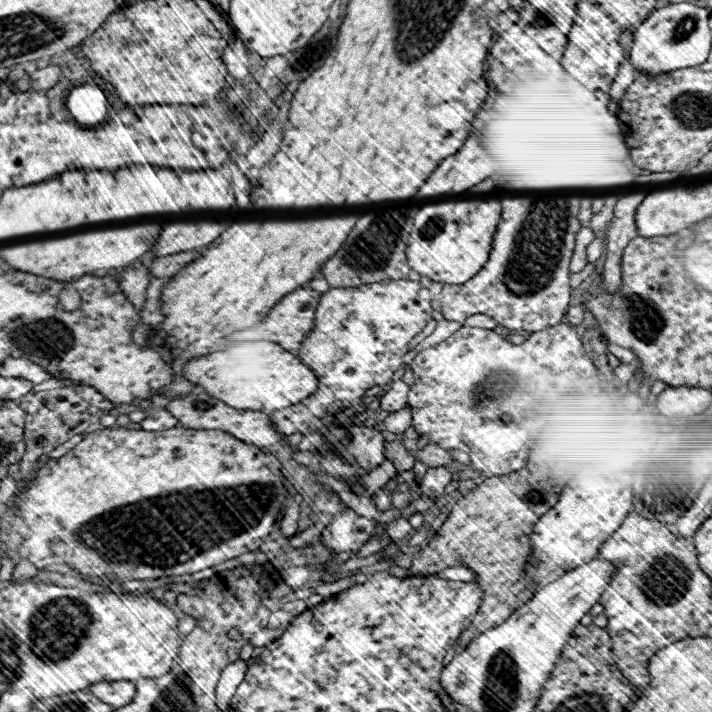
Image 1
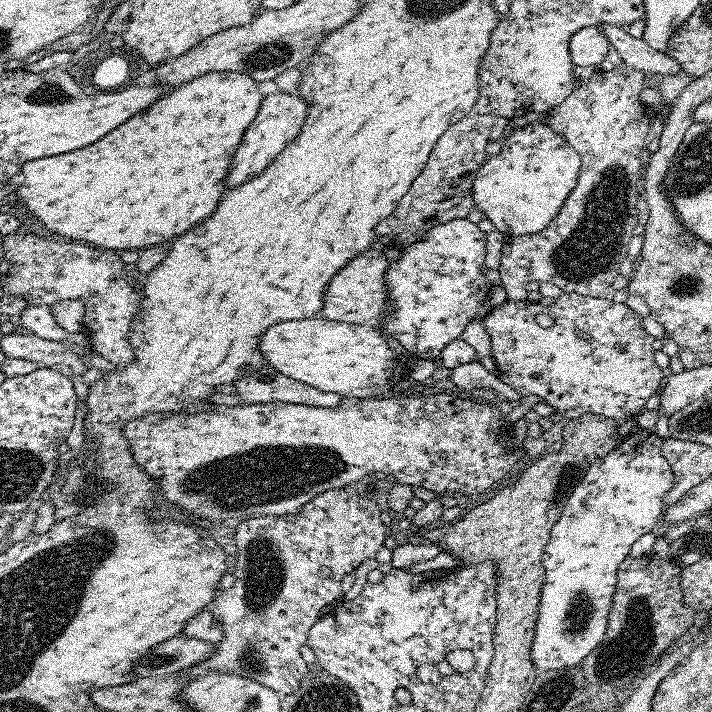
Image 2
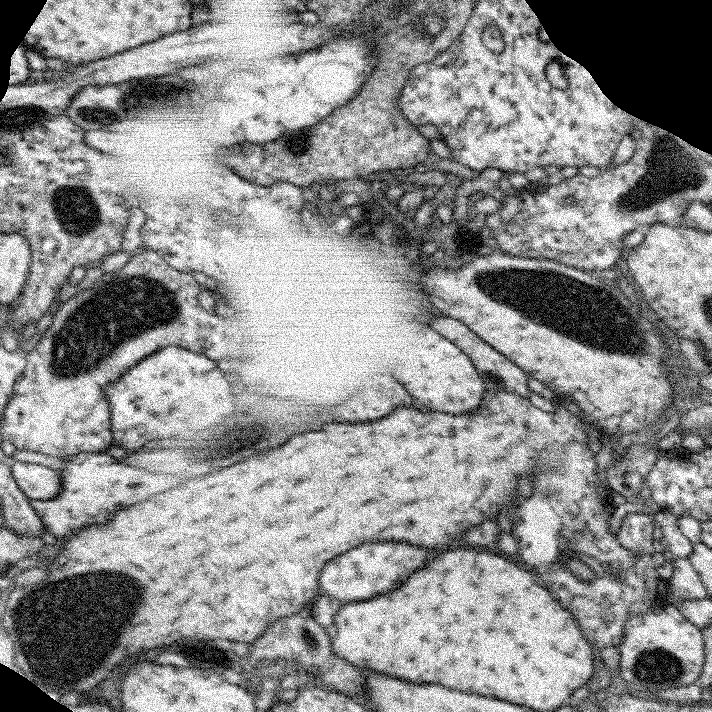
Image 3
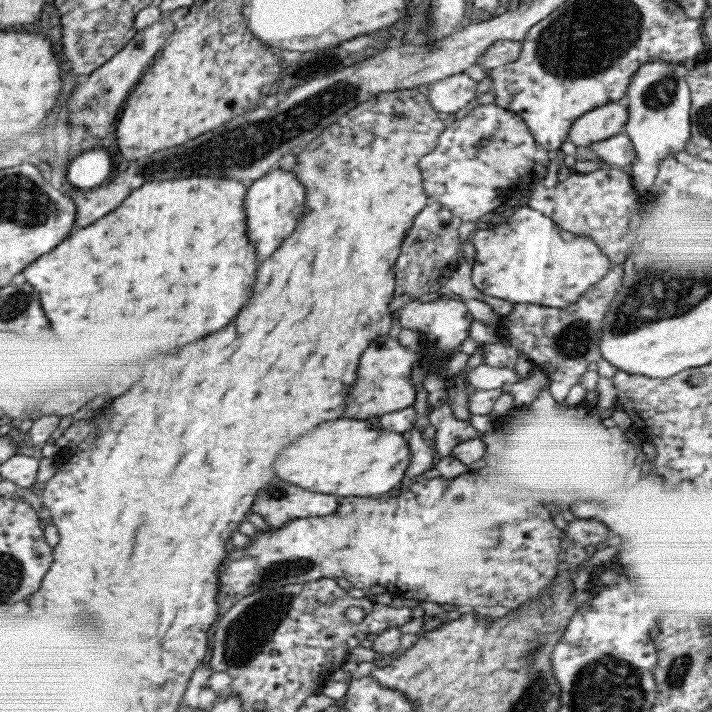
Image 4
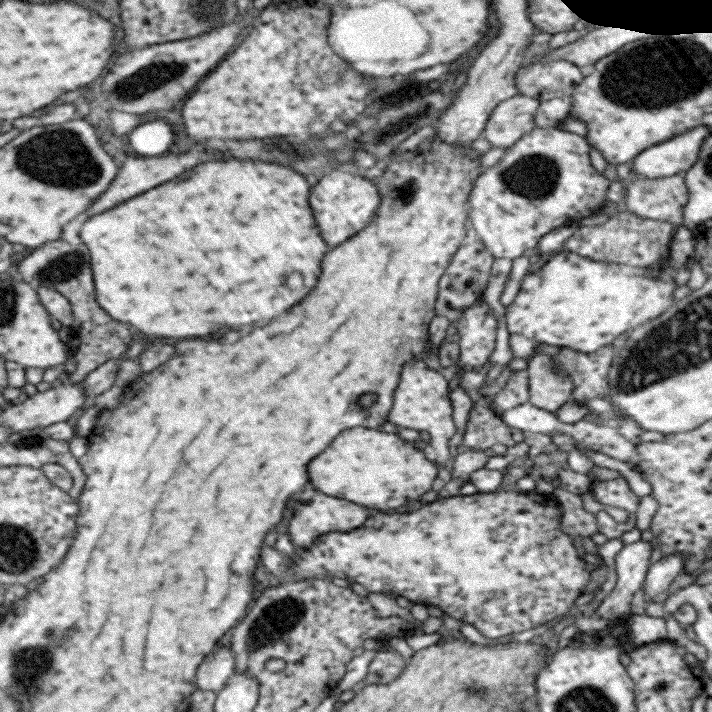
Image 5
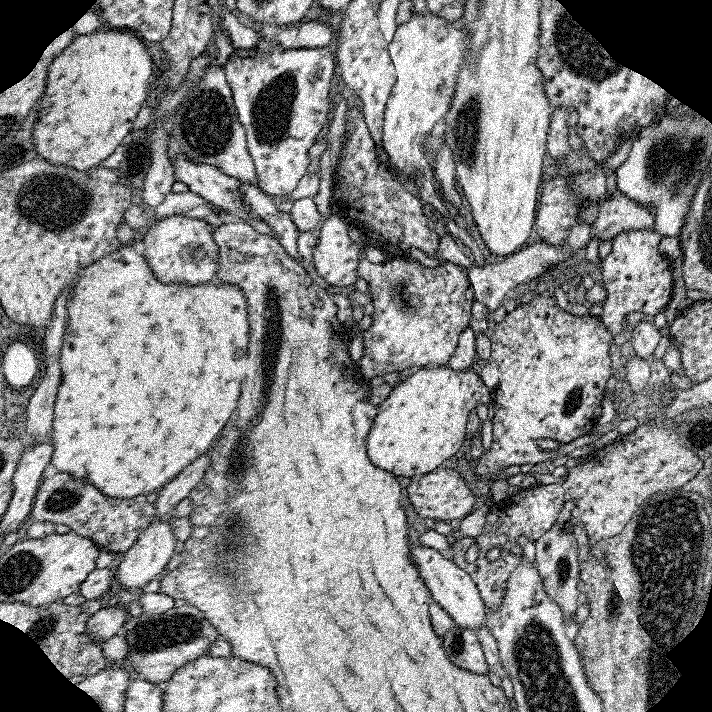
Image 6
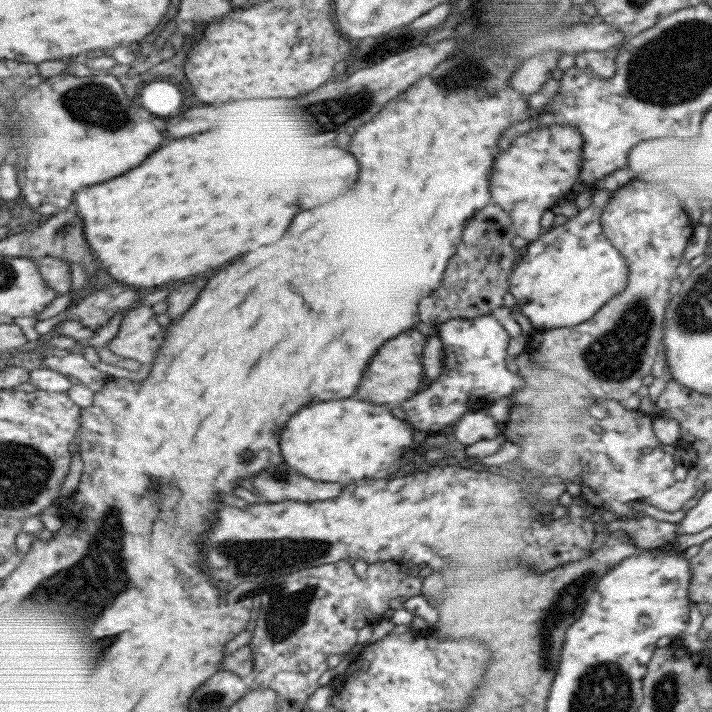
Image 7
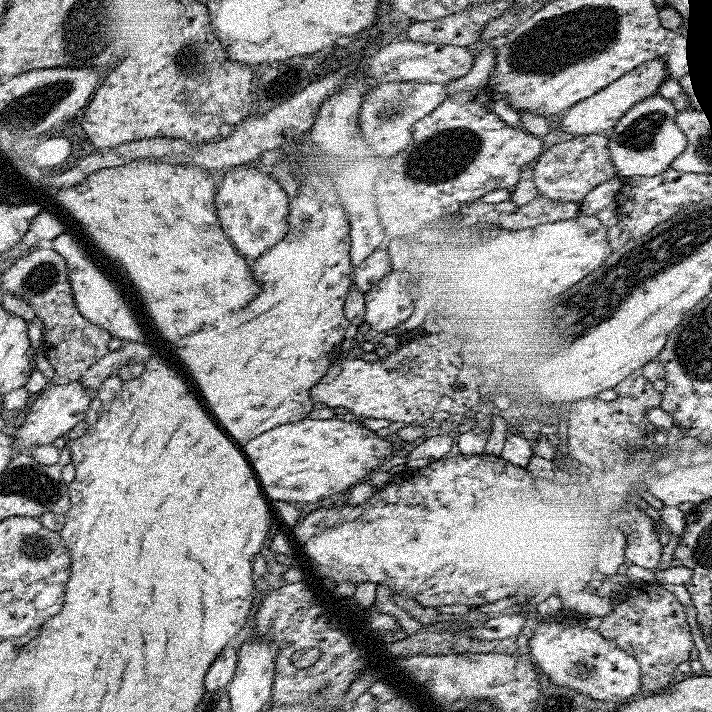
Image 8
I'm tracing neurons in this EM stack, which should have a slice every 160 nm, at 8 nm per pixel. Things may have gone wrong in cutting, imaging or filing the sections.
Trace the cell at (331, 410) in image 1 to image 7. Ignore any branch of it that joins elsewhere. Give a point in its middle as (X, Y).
(473, 375)

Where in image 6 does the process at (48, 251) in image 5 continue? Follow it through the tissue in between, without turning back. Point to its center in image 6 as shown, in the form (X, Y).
(116, 523)

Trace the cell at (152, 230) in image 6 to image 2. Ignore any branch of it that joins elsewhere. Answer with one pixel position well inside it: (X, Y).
(279, 119)

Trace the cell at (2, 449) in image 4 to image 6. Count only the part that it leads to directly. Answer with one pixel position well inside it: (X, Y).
(153, 549)

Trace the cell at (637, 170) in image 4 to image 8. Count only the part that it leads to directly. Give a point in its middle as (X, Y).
(645, 144)

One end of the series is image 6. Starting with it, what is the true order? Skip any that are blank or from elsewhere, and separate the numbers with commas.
6, 8, 5, 4, 7, 2, 3, 1

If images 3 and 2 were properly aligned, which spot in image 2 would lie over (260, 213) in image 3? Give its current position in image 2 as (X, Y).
(568, 392)

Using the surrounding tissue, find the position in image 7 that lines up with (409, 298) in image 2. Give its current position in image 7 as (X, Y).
(430, 382)

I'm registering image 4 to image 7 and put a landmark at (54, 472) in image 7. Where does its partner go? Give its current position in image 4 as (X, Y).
(25, 571)

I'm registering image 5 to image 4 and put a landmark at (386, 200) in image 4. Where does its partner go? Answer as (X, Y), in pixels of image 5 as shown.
(434, 228)

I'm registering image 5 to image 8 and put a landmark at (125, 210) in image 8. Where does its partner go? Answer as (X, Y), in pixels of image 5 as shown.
(226, 202)

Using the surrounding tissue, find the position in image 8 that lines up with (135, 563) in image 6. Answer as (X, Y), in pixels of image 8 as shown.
(65, 395)

